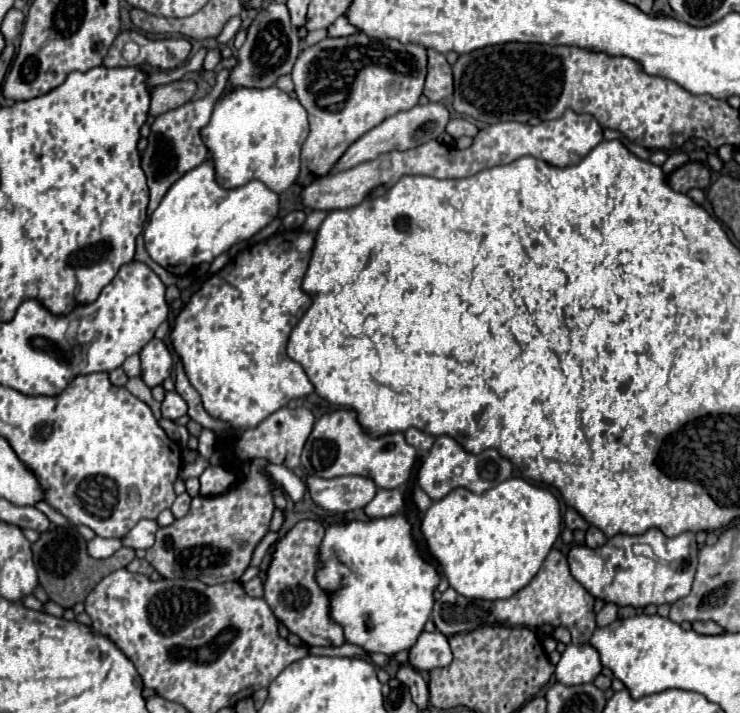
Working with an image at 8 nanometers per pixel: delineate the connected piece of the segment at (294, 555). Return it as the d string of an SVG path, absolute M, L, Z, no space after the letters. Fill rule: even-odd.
M300 520L294 528L274 544L270 568L264 580L264 600L272 608L278 622L292 634L312 646L344 644L344 630L328 616L328 592L316 584L316 568L320 568L320 540L324 526L318 520Z

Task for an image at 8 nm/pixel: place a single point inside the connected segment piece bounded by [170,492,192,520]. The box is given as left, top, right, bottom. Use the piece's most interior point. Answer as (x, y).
(180, 507)

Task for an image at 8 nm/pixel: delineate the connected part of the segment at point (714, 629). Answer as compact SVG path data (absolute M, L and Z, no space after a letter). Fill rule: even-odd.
M692 622L692 628L698 632L698 634L720 634L722 628L714 622Z

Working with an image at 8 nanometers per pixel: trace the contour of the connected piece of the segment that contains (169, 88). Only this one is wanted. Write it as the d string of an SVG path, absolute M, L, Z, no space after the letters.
M178 80L166 86L156 86L152 88L150 114L160 116L164 112L178 108L182 102L190 102L194 92L196 92L196 84L192 80Z

